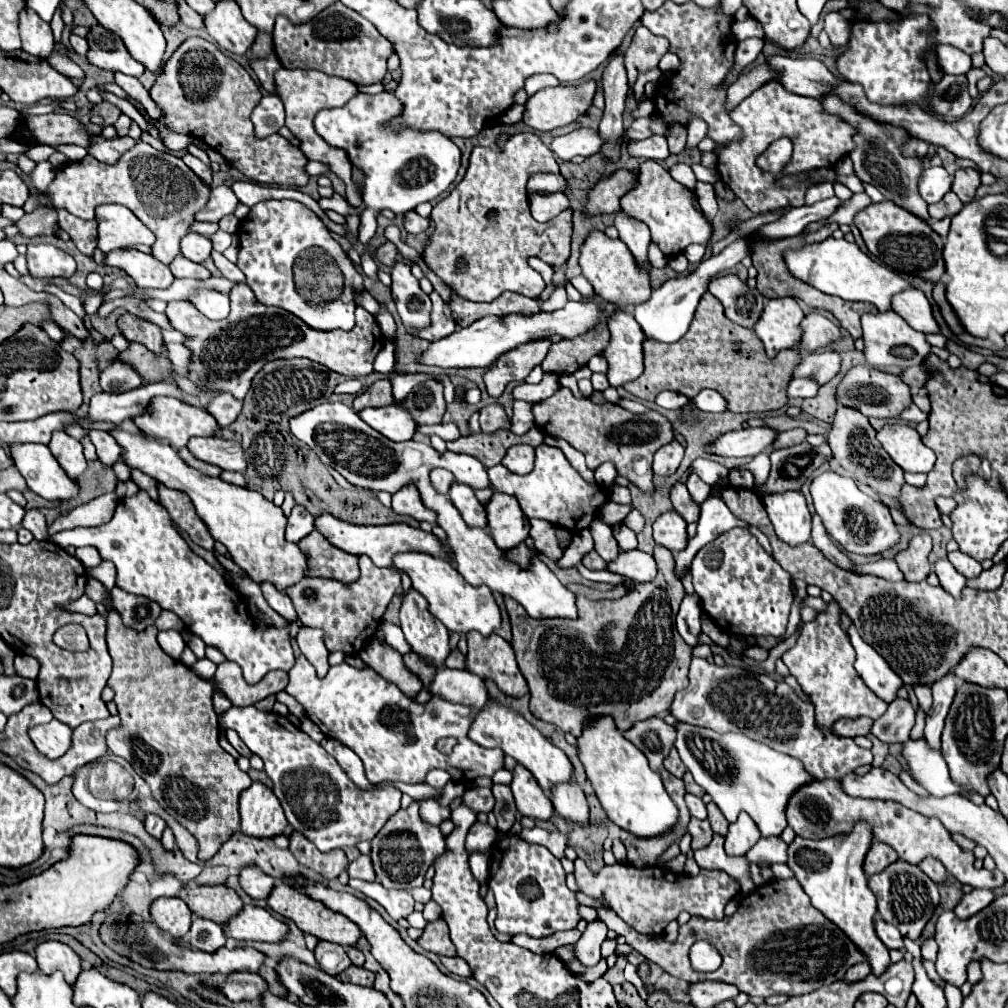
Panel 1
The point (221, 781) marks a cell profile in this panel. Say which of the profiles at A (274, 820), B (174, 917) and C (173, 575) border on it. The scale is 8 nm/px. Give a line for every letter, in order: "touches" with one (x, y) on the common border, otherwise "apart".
A: touches (238, 805)
B: apart
C: touches (260, 679)

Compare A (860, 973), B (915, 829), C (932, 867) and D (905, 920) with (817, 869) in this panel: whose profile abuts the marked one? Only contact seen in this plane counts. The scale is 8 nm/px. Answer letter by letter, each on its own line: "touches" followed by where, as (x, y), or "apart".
A: touches (869, 966)
B: touches (841, 833)
C: apart
D: touches (874, 895)

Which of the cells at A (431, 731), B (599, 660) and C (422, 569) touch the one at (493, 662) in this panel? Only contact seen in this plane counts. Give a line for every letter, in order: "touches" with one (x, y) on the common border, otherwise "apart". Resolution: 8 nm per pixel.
A: apart
B: touches (518, 666)
C: touches (479, 633)

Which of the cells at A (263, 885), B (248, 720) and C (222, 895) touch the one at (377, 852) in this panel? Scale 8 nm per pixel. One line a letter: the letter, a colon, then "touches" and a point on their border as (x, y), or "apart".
A: apart
B: touches (384, 823)
C: apart

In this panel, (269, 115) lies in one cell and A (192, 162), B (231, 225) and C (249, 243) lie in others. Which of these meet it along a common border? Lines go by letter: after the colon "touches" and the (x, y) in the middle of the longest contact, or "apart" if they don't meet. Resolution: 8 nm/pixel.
A: apart
B: apart
C: apart

